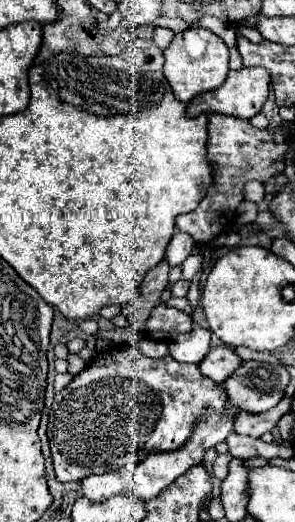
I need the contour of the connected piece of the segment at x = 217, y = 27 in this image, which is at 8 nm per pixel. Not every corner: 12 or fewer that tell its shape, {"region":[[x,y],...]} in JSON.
{"region":[[201,18],[199,26],[217,34],[229,48],[236,45],[232,25],[215,18]]}

